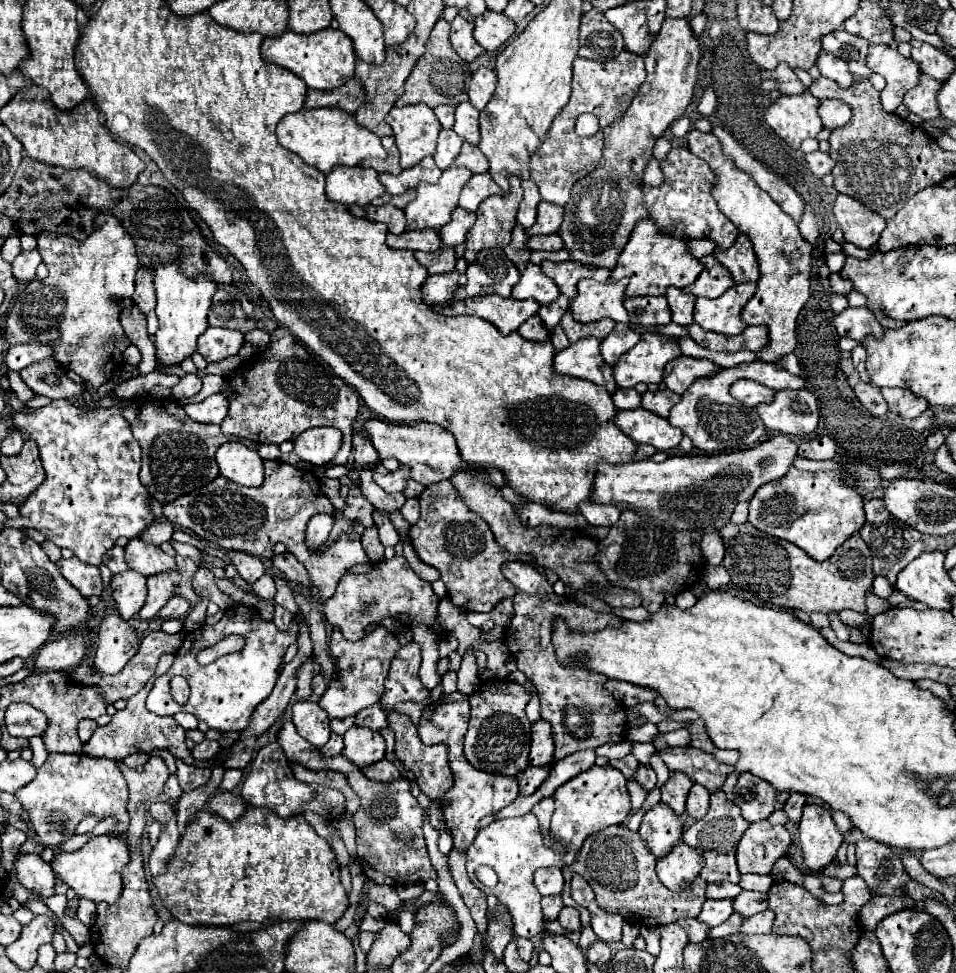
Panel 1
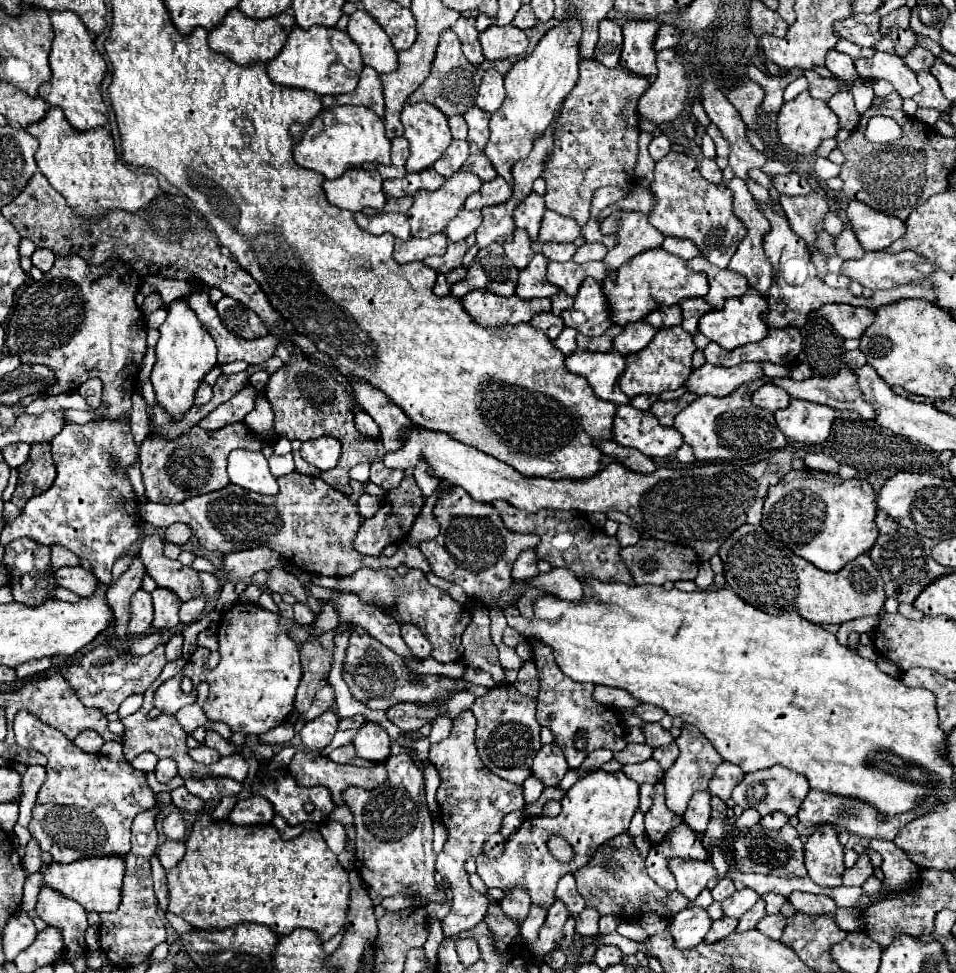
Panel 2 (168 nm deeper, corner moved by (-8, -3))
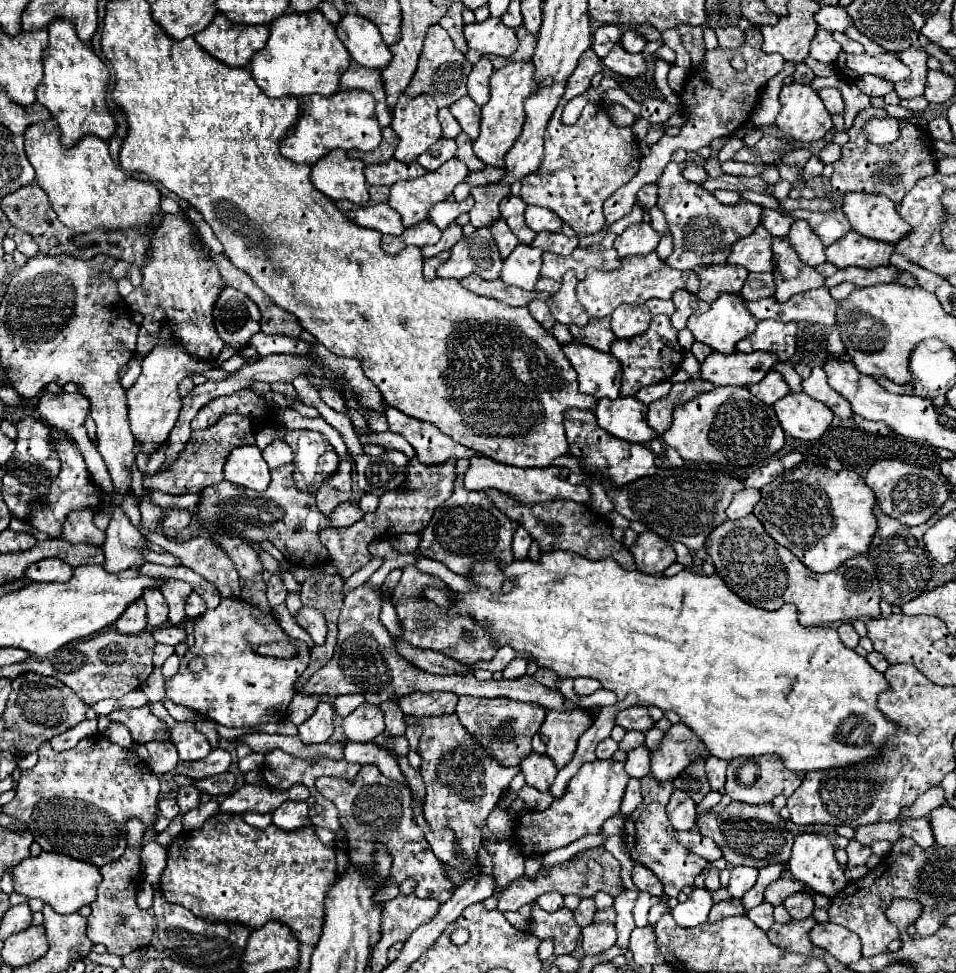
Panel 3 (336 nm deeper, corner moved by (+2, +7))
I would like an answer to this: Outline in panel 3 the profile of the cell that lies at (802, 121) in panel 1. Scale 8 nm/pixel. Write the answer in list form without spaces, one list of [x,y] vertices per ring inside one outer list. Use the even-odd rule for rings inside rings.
[[[783,85],[779,93],[781,111],[775,125],[785,137],[801,143],[813,143],[823,139],[831,129],[833,121],[827,113],[821,97],[809,85]]]

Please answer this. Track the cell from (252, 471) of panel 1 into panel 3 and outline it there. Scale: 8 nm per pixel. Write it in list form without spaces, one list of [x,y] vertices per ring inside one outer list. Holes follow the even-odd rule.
[[[257,445],[235,447],[225,461],[225,479],[255,491],[263,491],[269,485],[269,467],[261,457]]]

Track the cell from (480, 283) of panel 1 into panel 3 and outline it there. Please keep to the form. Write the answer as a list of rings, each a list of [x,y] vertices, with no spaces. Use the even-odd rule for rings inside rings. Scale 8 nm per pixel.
[[[487,227],[475,229],[473,235],[463,237],[453,249],[447,263],[437,269],[437,277],[463,279],[477,273],[481,279],[493,281],[501,277],[503,259]]]

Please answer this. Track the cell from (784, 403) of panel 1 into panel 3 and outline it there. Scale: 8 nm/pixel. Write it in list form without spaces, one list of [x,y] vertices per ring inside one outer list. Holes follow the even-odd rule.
[[[789,393],[779,399],[773,409],[785,435],[797,439],[819,439],[833,419],[833,413],[827,405],[807,397],[805,393]]]

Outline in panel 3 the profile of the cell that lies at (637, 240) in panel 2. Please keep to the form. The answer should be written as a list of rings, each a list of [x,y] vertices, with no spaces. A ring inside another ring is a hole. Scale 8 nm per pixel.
[[[645,221],[629,225],[621,235],[615,237],[615,251],[617,255],[629,257],[629,255],[647,255],[657,249],[659,235],[653,231],[653,227]]]

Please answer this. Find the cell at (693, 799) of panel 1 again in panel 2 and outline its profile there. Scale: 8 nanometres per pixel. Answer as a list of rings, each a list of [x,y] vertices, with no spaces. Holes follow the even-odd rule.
[[[709,791],[695,793],[687,805],[687,811],[683,813],[683,821],[695,833],[703,833],[709,825],[709,811],[711,811],[711,793]]]

